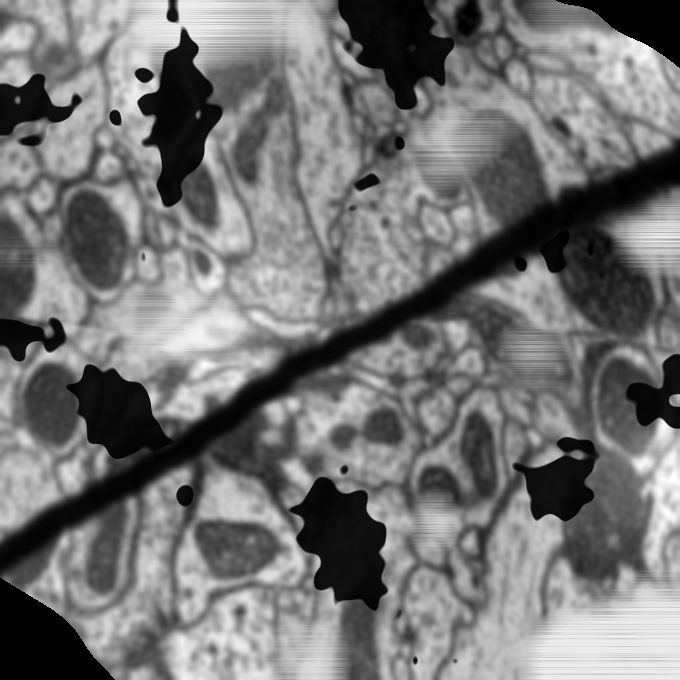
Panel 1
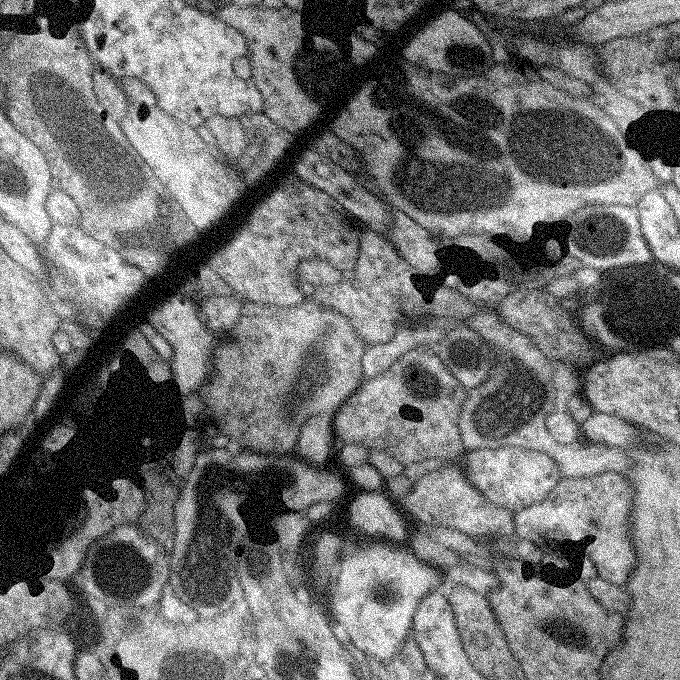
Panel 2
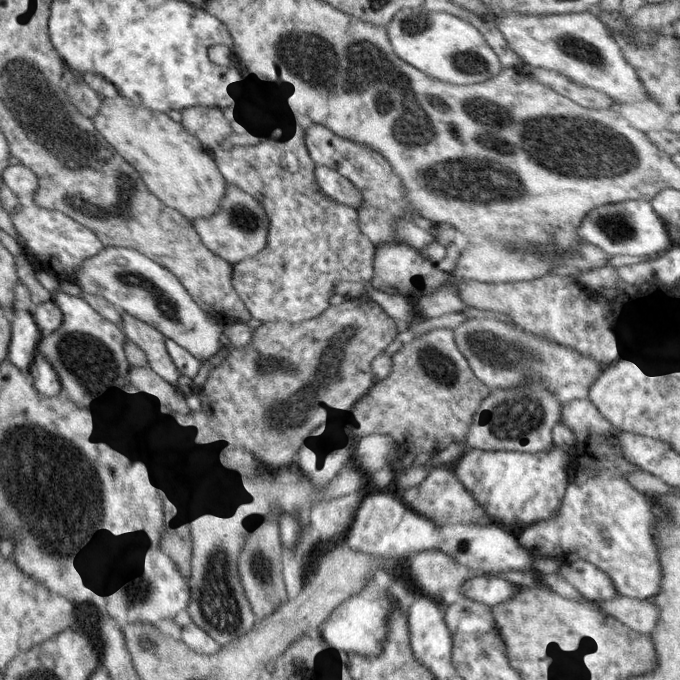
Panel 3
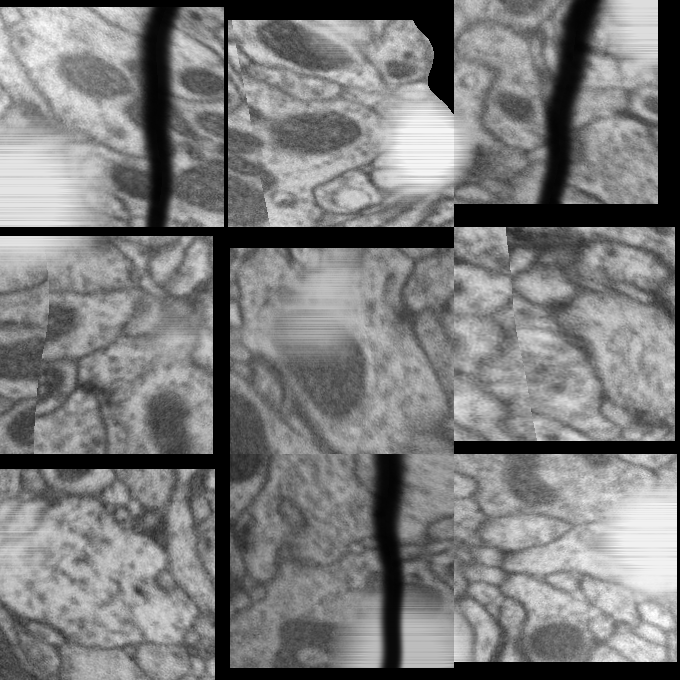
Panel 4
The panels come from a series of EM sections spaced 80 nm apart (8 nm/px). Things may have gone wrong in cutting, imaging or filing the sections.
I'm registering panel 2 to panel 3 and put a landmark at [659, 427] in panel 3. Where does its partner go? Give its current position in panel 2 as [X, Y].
[657, 413]

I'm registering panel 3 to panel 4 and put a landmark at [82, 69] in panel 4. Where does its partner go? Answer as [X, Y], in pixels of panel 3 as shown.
[304, 49]

